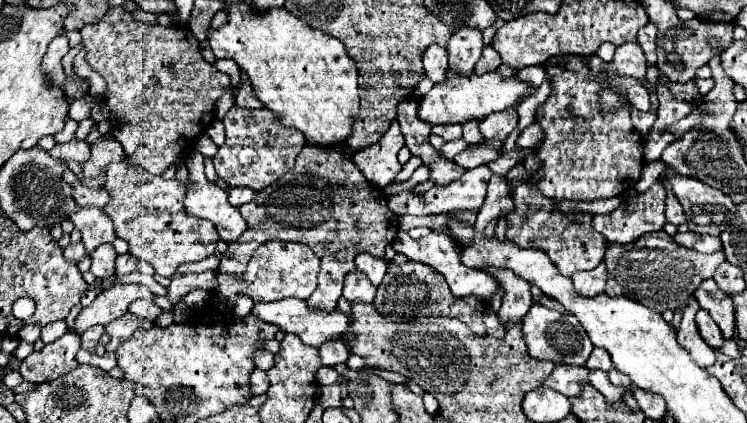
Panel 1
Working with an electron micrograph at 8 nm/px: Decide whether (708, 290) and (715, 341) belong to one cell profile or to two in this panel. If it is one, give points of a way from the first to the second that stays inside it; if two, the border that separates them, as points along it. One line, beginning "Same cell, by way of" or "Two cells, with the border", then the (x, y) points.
Two cells, with the border (702, 308), (711, 315), (726, 340)

